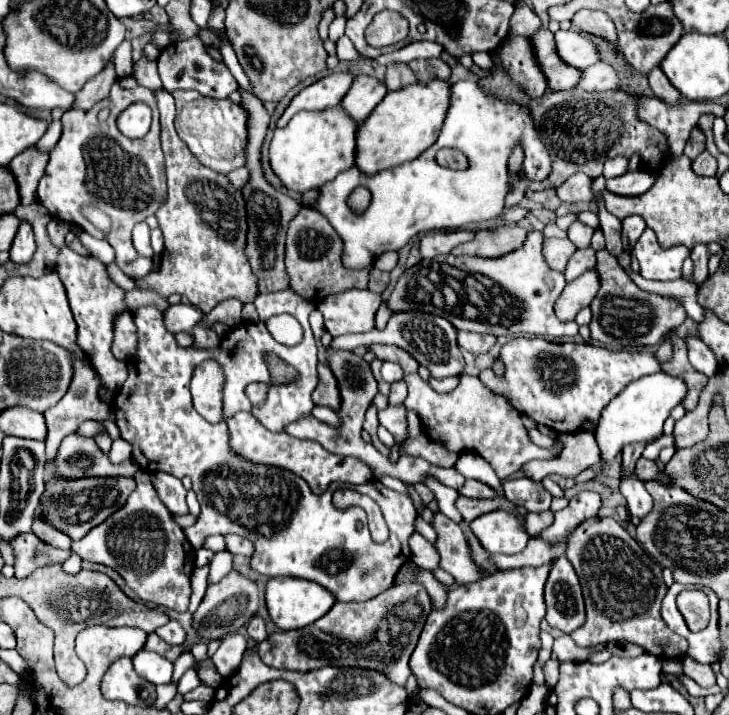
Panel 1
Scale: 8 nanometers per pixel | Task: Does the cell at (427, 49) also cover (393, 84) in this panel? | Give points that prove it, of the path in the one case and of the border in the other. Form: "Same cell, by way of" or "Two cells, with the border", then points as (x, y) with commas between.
Two cells, with the border (386, 67), (388, 64), (391, 64), (392, 62), (407, 63)

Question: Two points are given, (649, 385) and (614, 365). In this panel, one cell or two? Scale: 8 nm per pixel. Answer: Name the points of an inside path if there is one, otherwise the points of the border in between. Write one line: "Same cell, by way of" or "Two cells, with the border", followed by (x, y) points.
Two cells, with the border (594, 432), (604, 408), (622, 390), (625, 390), (628, 384), (638, 380), (638, 378), (662, 371)

